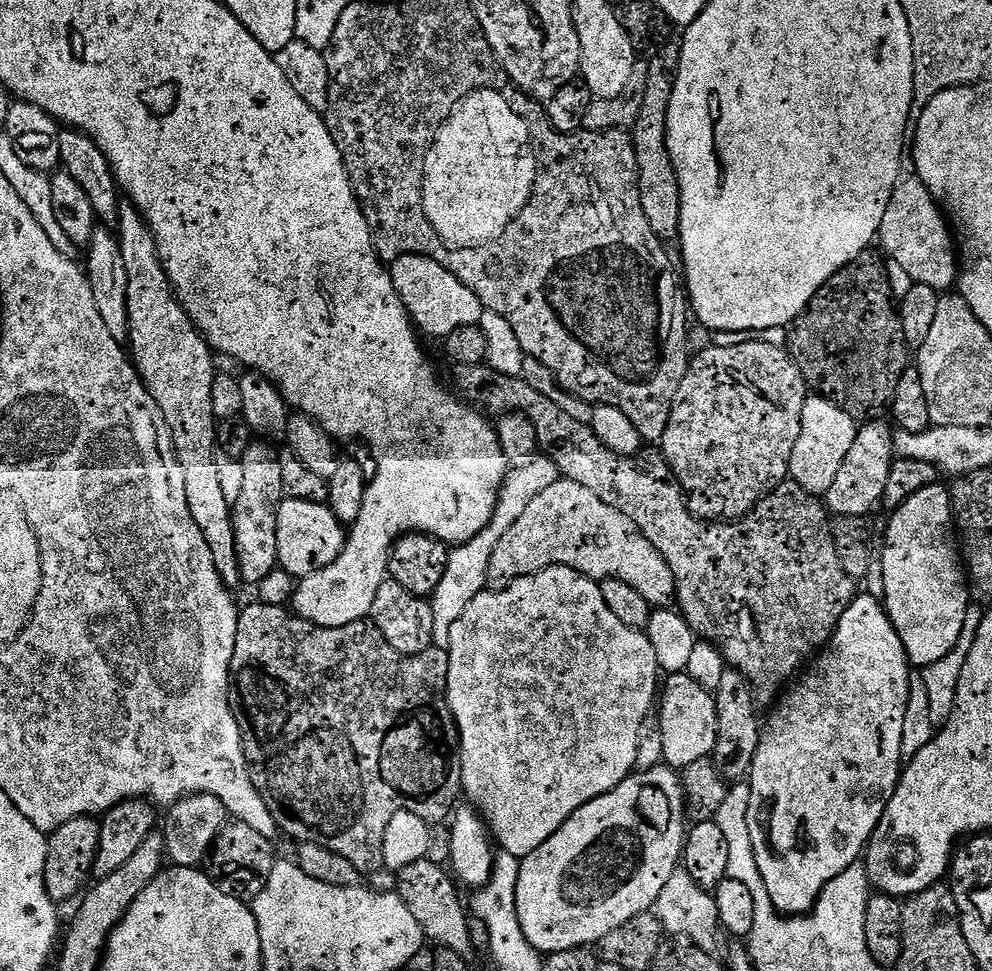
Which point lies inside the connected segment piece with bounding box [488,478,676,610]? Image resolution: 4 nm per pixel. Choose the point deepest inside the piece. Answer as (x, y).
(567, 526)

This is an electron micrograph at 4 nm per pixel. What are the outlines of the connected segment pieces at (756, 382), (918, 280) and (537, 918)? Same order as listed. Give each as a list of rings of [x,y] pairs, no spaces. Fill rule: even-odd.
[[[746,342],[738,346],[725,348],[710,347],[705,352],[697,352],[691,357],[686,378],[682,378],[682,386],[678,386],[678,394],[674,398],[674,406],[670,410],[670,422],[666,426],[666,434],[658,441],[659,451],[664,453],[664,460],[676,475],[677,482],[684,490],[684,499],[688,508],[699,520],[713,522],[731,522],[740,519],[753,508],[763,496],[789,479],[788,467],[790,454],[794,454],[794,442],[798,442],[798,434],[802,434],[802,406],[808,401],[810,389],[802,378],[802,370],[792,361],[787,347],[770,346],[766,342]]]
[[[905,150],[900,163],[898,182],[894,186],[894,194],[890,198],[890,206],[886,206],[886,218],[882,218],[878,244],[881,244],[888,253],[887,259],[898,262],[910,274],[914,284],[925,284],[937,290],[948,290],[958,280],[958,252],[954,247],[954,236],[950,225],[936,199],[926,190],[922,178],[918,178],[914,158],[911,151]]]
[[[667,766],[651,768],[645,772],[633,771],[632,775],[626,777],[618,786],[614,786],[614,790],[610,790],[605,796],[594,798],[594,802],[586,802],[586,806],[579,808],[554,835],[546,838],[546,842],[542,842],[542,846],[538,846],[538,850],[534,850],[534,854],[521,859],[518,886],[516,887],[516,905],[518,906],[518,922],[522,922],[522,934],[526,934],[530,946],[534,946],[536,951],[541,954],[599,945],[600,940],[606,938],[606,934],[614,934],[614,930],[618,930],[618,926],[626,926],[626,922],[630,922],[630,918],[649,911],[655,905],[658,894],[662,894],[666,882],[670,882],[670,874],[674,874],[681,867],[685,835],[686,805],[681,777]]]

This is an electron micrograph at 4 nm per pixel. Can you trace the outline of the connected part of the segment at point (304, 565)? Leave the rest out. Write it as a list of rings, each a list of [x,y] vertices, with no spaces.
[[[285,500],[276,511],[278,518],[278,558],[279,571],[289,572],[294,578],[303,578],[320,572],[330,566],[342,554],[346,539],[346,528],[338,522],[327,504]]]

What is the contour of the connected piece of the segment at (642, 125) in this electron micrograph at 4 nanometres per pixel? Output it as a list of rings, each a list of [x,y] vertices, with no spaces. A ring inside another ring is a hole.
[[[669,42],[651,53],[648,77],[644,80],[641,95],[641,109],[637,120],[630,127],[632,145],[638,166],[638,186],[642,198],[642,210],[650,222],[650,230],[665,242],[675,241],[680,234],[680,187],[678,174],[668,149],[668,111],[670,98],[676,85],[676,72],[680,68],[680,44]]]

